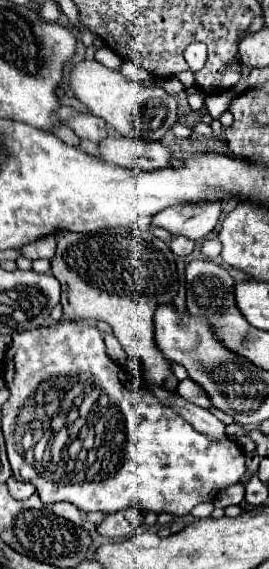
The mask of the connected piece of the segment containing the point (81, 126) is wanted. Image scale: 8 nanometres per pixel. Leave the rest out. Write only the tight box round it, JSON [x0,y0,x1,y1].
[68,114,108,144]

